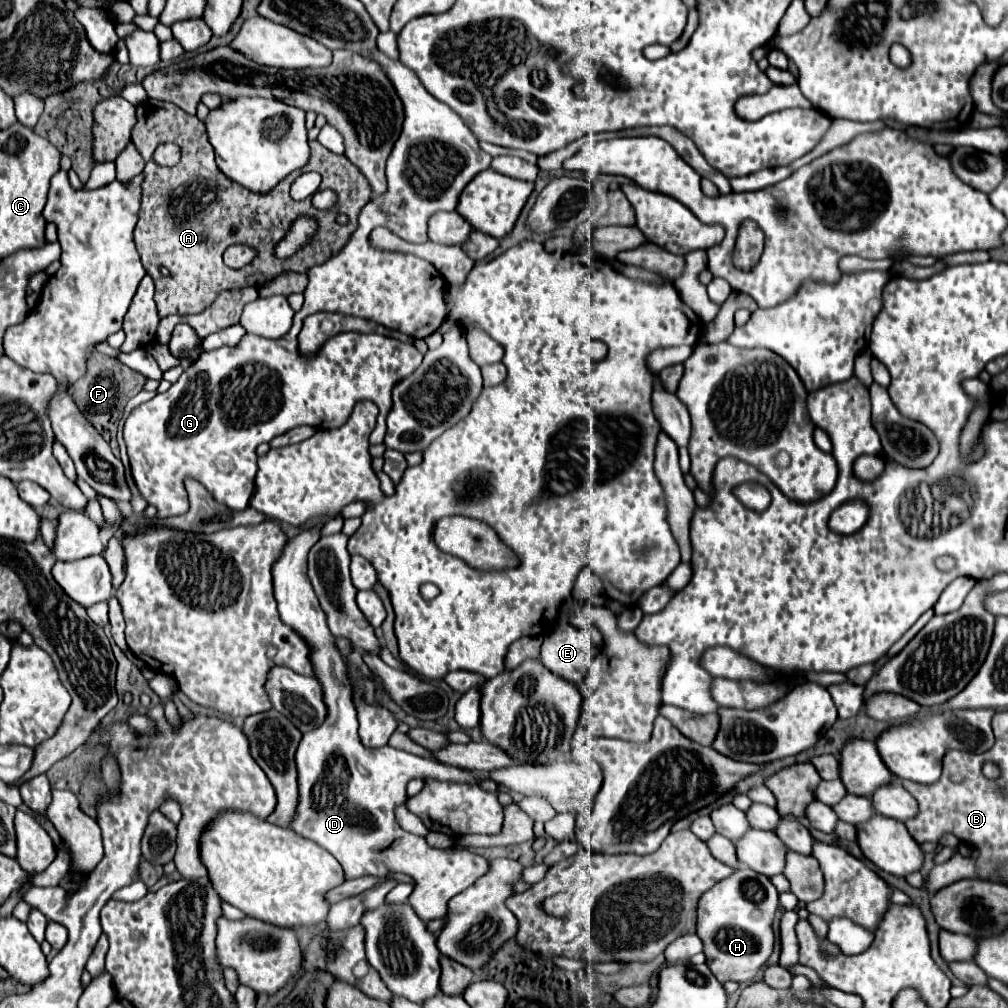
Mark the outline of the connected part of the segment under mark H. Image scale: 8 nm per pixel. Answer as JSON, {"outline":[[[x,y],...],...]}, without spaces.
{"outline":[[[739,868],[729,878],[717,882],[699,900],[697,936],[703,940],[707,966],[719,982],[753,980],[769,960],[775,944],[773,916],[779,908],[779,894],[771,880],[751,868]]]}

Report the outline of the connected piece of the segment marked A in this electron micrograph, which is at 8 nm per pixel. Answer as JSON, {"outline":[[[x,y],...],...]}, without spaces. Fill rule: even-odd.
{"outline":[[[147,100],[141,106],[137,106],[137,124],[133,128],[131,134],[133,144],[137,146],[137,150],[141,152],[141,156],[145,158],[145,184],[143,184],[143,202],[141,202],[141,216],[135,228],[135,244],[137,244],[137,252],[141,256],[141,262],[147,270],[147,274],[153,278],[155,282],[155,302],[159,308],[159,316],[165,318],[169,314],[199,314],[205,308],[209,308],[209,304],[225,290],[233,290],[233,288],[245,288],[245,286],[265,286],[267,282],[271,282],[273,278],[277,278],[283,272],[307,272],[309,268],[323,264],[325,260],[329,260],[335,252],[341,252],[341,248],[351,240],[351,234],[357,230],[357,218],[361,208],[371,200],[371,188],[369,182],[365,180],[365,176],[361,174],[361,170],[349,162],[349,158],[345,154],[335,154],[325,150],[317,140],[309,142],[311,146],[311,160],[305,168],[291,172],[273,192],[269,194],[253,194],[247,188],[243,188],[241,184],[229,180],[215,164],[215,152],[213,146],[209,146],[209,134],[205,132],[205,124],[203,120],[199,120],[197,116],[185,114],[181,108],[169,104],[169,102],[155,102],[155,100]],[[163,142],[175,142],[181,146],[181,162],[173,168],[165,168],[159,166],[153,160],[153,152],[159,144]],[[305,172],[319,172],[323,176],[321,182],[321,190],[323,188],[333,188],[339,196],[337,204],[331,210],[317,210],[311,204],[311,198],[305,200],[293,200],[289,194],[291,184],[299,178],[299,174]],[[299,214],[313,214],[319,220],[319,232],[311,244],[311,248],[303,248],[299,250],[293,258],[289,260],[277,260],[273,258],[273,244],[277,244],[285,232],[289,230],[289,224],[293,222],[295,216]],[[337,214],[347,214],[349,216],[349,224],[341,226],[335,222]],[[233,244],[245,244],[249,248],[253,248],[257,254],[253,258],[251,264],[247,264],[245,268],[239,270],[231,270],[223,264],[223,252],[233,246]],[[159,266],[165,266],[171,274],[169,276],[161,276]]]}

